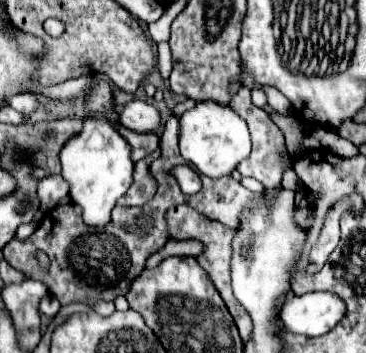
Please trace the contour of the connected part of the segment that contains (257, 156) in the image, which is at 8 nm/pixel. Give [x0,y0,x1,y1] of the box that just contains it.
[229,86,287,189]

